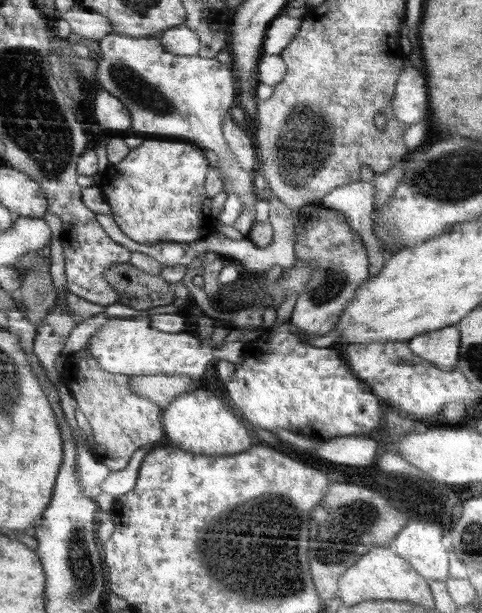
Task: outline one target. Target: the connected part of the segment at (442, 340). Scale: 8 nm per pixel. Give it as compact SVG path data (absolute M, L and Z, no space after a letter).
M447 326L410 339L408 346L420 358L428 359L442 370L457 370L462 335L457 326Z

